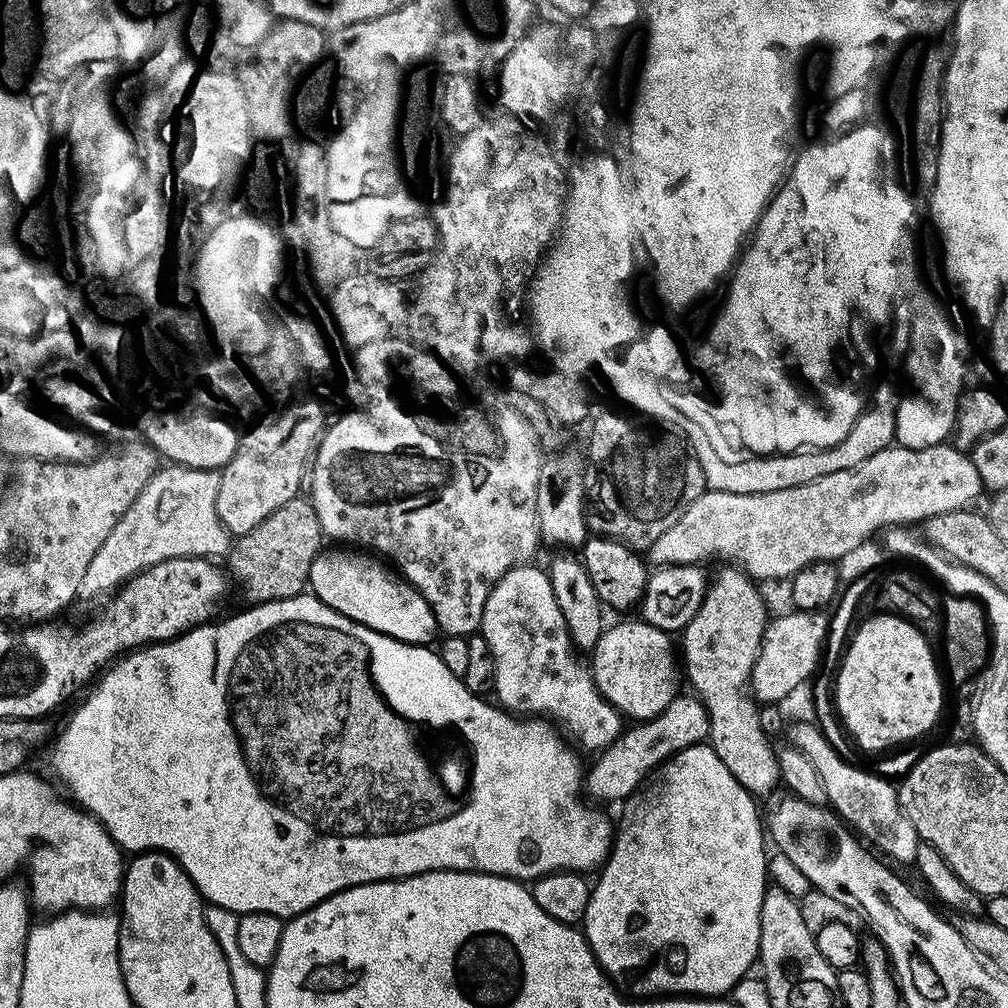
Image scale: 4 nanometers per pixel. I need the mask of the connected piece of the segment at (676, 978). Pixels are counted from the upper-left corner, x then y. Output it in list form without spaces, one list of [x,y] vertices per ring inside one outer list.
[[[705,742],[702,744],[692,744],[689,748],[683,748],[681,752],[676,752],[665,760],[659,768],[655,769],[645,779],[644,783],[627,797],[626,803],[623,805],[624,813],[620,816],[620,824],[618,820],[618,827],[614,832],[614,839],[612,841],[612,850],[608,854],[607,860],[604,861],[602,867],[599,869],[600,881],[597,884],[591,885],[592,893],[590,894],[590,902],[586,902],[586,914],[582,921],[582,931],[585,940],[587,940],[590,950],[594,954],[594,958],[600,964],[604,975],[612,981],[613,984],[619,986],[621,989],[633,988],[635,995],[640,998],[659,998],[661,996],[703,996],[705,998],[720,998],[725,994],[731,993],[731,990],[741,979],[747,977],[753,970],[757,963],[760,954],[760,919],[762,918],[762,898],[764,897],[764,890],[766,881],[769,879],[768,861],[769,857],[764,854],[764,840],[766,844],[766,832],[762,827],[762,816],[756,813],[757,801],[754,799],[751,792],[747,792],[745,788],[738,782],[738,778],[734,778],[734,774],[730,774],[730,770],[726,770],[726,762],[722,762],[722,758],[718,758],[718,754],[714,754],[711,744]]]

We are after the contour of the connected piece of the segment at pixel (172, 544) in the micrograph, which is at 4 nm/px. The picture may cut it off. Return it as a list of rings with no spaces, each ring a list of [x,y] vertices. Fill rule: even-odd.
[[[174,463],[164,467],[157,470],[150,482],[146,482],[142,494],[134,498],[130,510],[118,518],[118,526],[114,526],[106,542],[98,546],[98,554],[90,558],[90,566],[86,566],[80,587],[81,601],[92,600],[99,592],[111,593],[130,577],[163,560],[183,556],[227,557],[230,533],[222,526],[216,509],[219,471],[183,468]]]

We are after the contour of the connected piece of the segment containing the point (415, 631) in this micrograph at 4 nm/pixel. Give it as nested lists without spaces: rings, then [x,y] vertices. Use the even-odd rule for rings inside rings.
[[[346,554],[340,561],[326,557],[317,560],[308,575],[311,593],[344,617],[358,621],[375,632],[384,633],[405,644],[429,645],[430,640],[438,634],[436,619],[429,604],[408,581],[395,571],[392,573],[384,568],[379,559],[368,556]]]

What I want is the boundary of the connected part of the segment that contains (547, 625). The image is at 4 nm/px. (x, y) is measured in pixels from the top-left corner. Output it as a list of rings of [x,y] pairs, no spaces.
[[[525,562],[502,574],[486,598],[478,632],[486,638],[494,658],[494,693],[499,707],[521,718],[547,718],[577,749],[585,753],[599,753],[620,737],[626,727],[625,721],[598,691],[585,661],[583,664],[576,657],[578,652],[568,633],[566,618],[562,618],[558,598],[554,598],[554,586],[550,586],[550,578],[543,567],[535,568],[532,562]]]

